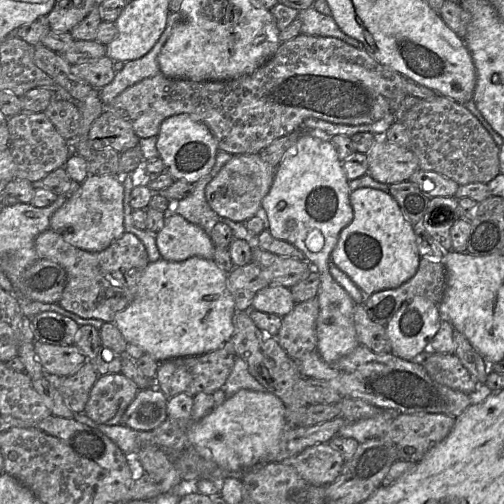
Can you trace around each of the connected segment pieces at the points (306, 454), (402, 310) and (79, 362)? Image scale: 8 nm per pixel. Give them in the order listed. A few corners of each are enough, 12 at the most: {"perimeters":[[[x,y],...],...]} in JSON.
{"perimeters":[[[330,444],[308,447],[288,462],[308,483],[326,486],[344,466]],[[405,301],[386,324],[391,353],[413,361],[439,327],[438,304]],[[34,341],[44,373],[75,374],[88,358],[76,346]]]}

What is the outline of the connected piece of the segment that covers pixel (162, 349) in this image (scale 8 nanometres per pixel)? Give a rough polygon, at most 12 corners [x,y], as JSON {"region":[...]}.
{"region":[[150,262],[113,323],[158,362],[231,339],[228,273]]}

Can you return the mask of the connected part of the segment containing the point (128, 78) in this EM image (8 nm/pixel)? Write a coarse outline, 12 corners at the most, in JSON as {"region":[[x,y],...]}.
{"region":[[170,12],[153,48],[126,62],[100,89],[105,105],[141,80],[160,73],[158,56],[180,13]]}

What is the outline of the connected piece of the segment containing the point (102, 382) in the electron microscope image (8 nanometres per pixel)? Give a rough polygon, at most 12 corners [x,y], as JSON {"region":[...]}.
{"region":[[121,372],[101,375],[82,413],[122,425],[138,391]]}

